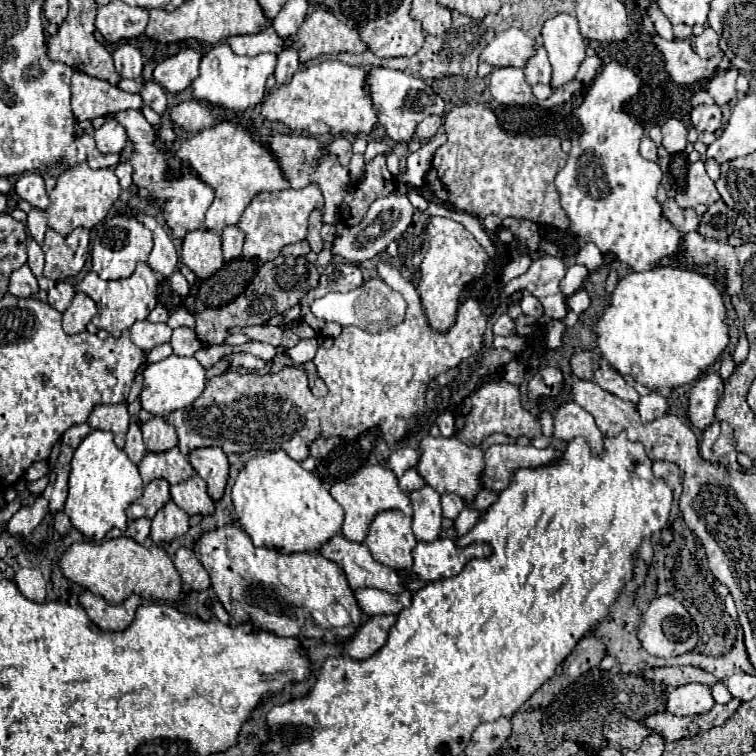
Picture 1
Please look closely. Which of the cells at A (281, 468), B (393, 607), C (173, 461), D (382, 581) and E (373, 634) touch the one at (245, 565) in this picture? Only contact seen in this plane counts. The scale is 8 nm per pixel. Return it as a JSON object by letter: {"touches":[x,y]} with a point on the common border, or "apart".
{"A":{"touches":[270,547]},"B":{"touches":[358,604]},"C":"apart","D":{"touches":[338,567]},"E":{"touches":[356,630]}}

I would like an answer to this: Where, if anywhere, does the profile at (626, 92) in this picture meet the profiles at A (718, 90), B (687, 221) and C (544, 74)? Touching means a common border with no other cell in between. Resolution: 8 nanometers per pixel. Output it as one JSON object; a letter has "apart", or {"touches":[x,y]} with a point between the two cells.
{"A":"apart","B":{"touches":[670,220]},"C":"apart"}

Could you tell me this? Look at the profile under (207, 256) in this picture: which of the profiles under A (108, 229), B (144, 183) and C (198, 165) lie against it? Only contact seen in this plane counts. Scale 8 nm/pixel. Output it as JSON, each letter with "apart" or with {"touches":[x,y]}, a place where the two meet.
{"A":"apart","B":{"touches":[190,230]},"C":{"touches":[212,230]}}

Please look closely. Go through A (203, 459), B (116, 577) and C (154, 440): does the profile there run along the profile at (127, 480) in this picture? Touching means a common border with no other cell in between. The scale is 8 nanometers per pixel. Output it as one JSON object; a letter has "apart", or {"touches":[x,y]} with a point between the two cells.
{"A":"apart","B":{"touches":[95,541]},"C":"apart"}

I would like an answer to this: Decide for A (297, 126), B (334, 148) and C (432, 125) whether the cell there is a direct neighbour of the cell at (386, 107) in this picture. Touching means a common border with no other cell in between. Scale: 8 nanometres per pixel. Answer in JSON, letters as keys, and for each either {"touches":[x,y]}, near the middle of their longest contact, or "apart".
{"A":{"touches":[370,99]},"B":"apart","C":{"touches":[423,119]}}

